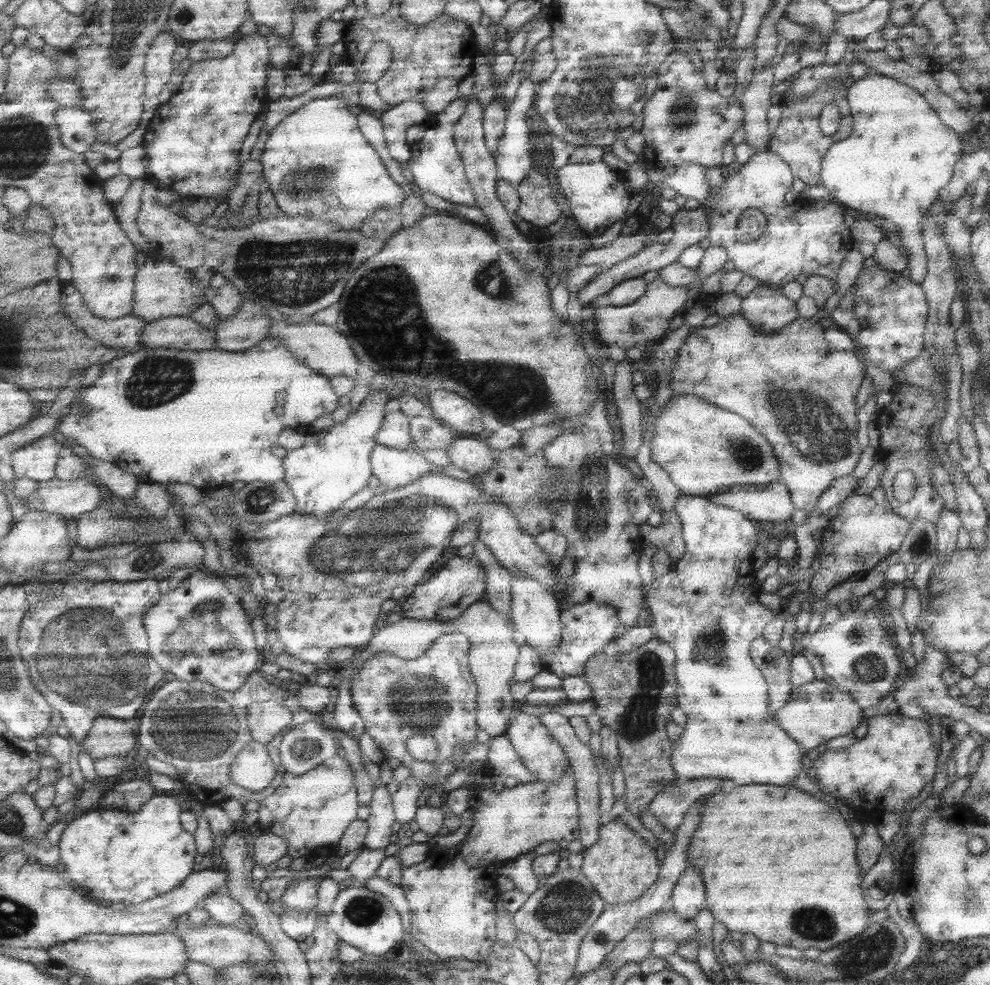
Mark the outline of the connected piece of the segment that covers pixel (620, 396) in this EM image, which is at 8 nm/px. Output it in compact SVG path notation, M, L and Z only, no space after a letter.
M626 357L617 362L615 378L612 382L612 398L620 416L626 456L635 456L638 447L643 443L645 431L642 403L635 393L635 385L632 381L635 370L632 358Z

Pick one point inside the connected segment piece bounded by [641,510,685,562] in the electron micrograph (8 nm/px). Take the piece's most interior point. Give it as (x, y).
(667, 536)

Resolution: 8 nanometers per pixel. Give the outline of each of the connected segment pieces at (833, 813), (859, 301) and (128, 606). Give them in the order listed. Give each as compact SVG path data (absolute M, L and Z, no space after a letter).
M771 784L735 785L734 790L718 792L710 796L704 806L700 808L700 822L694 829L693 835L686 849L689 866L696 868L702 874L702 880L706 884L706 906L710 910L715 922L720 922L728 928L730 933L737 932L751 934L761 942L771 943L777 946L788 946L794 950L808 950L814 948L820 952L830 950L834 946L856 939L859 934L870 924L868 918L869 906L863 899L861 882L863 875L857 861L857 839L852 833L851 825L841 815L838 808L833 808L825 800L820 800L802 792L790 790L791 786L772 786Z
M878 265L862 267L854 285L853 310L860 322L860 332L853 339L864 362L869 360L880 370L892 374L925 352L923 337L929 306L919 284L904 277L902 272Z
M63 575L62 581L65 581L63 589L61 590L61 593L58 593L57 595L49 593L48 590L45 590L42 587L41 600L38 603L31 605L26 618L23 620L21 628L21 647L25 654L26 664L28 665L28 668L30 668L30 674L33 676L34 684L37 684L37 688L40 689L40 692L45 694L50 705L54 708L52 713L53 723L59 725L59 722L64 720L66 724L64 731L69 731L72 736L76 736L76 738L78 738L78 743L84 743L84 741L88 739L88 733L92 731L97 719L112 717L114 719L130 720L131 718L134 718L140 710L145 709L144 704L150 701L148 696L154 694L154 690L165 683L166 670L154 660L150 653L151 640L145 625L146 612L154 605L158 604L158 601L163 594L162 590L160 590L160 580L158 578L148 579L138 583L120 583L114 579L108 582L96 583L93 580L78 577L77 575Z

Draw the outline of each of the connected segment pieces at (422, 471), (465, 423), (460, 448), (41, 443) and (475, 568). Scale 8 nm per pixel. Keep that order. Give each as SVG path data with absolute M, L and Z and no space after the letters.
M378 445L373 452L373 473L386 486L400 489L432 472L432 464L416 450Z
M438 390L432 392L431 403L438 414L438 418L457 433L470 432L478 434L484 430L482 426L481 409L472 400L460 396L458 392Z
M458 438L449 448L448 454L451 464L477 478L496 465L495 450L484 442L484 438Z
M46 435L17 450L12 465L16 478L28 477L41 483L54 480L64 447L53 435Z
M457 555L451 558L439 573L432 576L424 584L416 586L401 608L408 618L449 621L464 614L473 604L478 601L486 601L487 598L488 581L486 580L484 565L476 556L464 558Z

